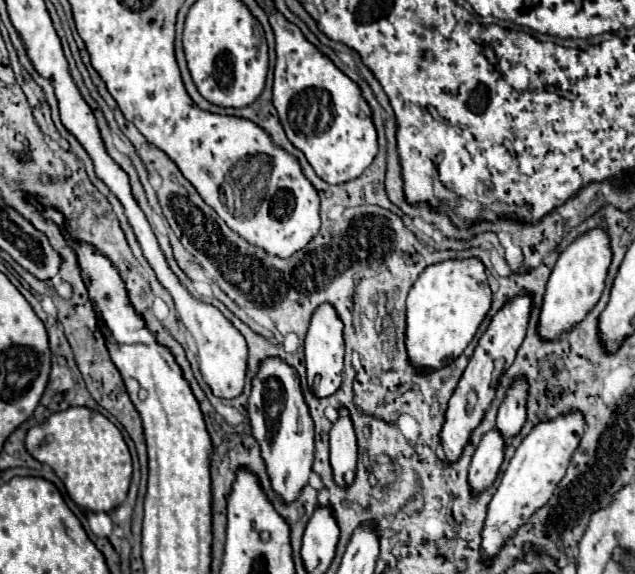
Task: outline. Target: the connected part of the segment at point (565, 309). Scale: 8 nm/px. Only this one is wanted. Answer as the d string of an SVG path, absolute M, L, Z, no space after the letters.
M592 228L586 234L578 236L572 244L568 244L568 248L560 254L546 286L538 328L544 340L554 340L562 336L596 306L604 290L604 280L608 276L610 262L612 262L610 236L604 228Z

